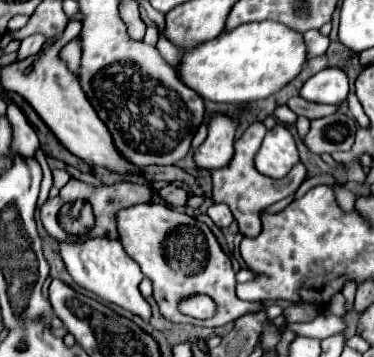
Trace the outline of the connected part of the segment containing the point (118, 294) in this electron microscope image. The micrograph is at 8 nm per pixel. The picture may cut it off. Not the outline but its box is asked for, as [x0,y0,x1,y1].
[61,239,151,321]

